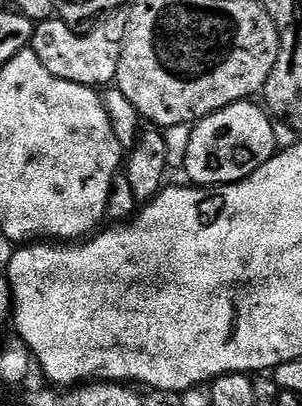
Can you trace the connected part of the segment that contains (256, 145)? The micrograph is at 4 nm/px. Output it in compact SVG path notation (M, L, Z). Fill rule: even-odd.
M241 100L239 104L197 121L192 127L184 165L184 173L190 179L187 181L194 186L217 186L235 184L248 178L260 170L260 166L264 166L279 147L274 127L275 121L268 115L267 109L257 108L250 100Z

